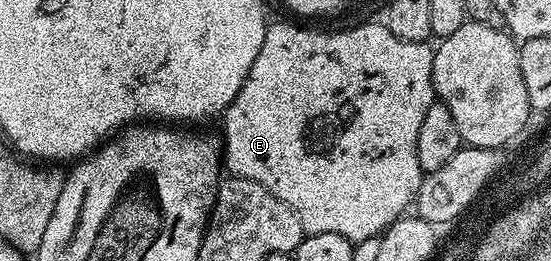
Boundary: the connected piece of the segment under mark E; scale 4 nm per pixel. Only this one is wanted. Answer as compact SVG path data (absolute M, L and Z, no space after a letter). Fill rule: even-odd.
M384 23L361 24L358 28L349 28L346 32L316 32L313 28L300 28L297 24L273 24L265 29L263 47L260 48L251 70L239 90L239 94L223 113L225 136L223 135L223 164L230 177L242 176L251 182L259 182L279 202L291 206L301 223L305 234L343 234L343 238L354 242L366 240L372 236L381 236L389 225L406 215L405 207L412 205L423 179L419 166L417 143L419 126L423 126L423 117L435 103L433 90L433 54L434 49L428 43L403 42L391 34Z

